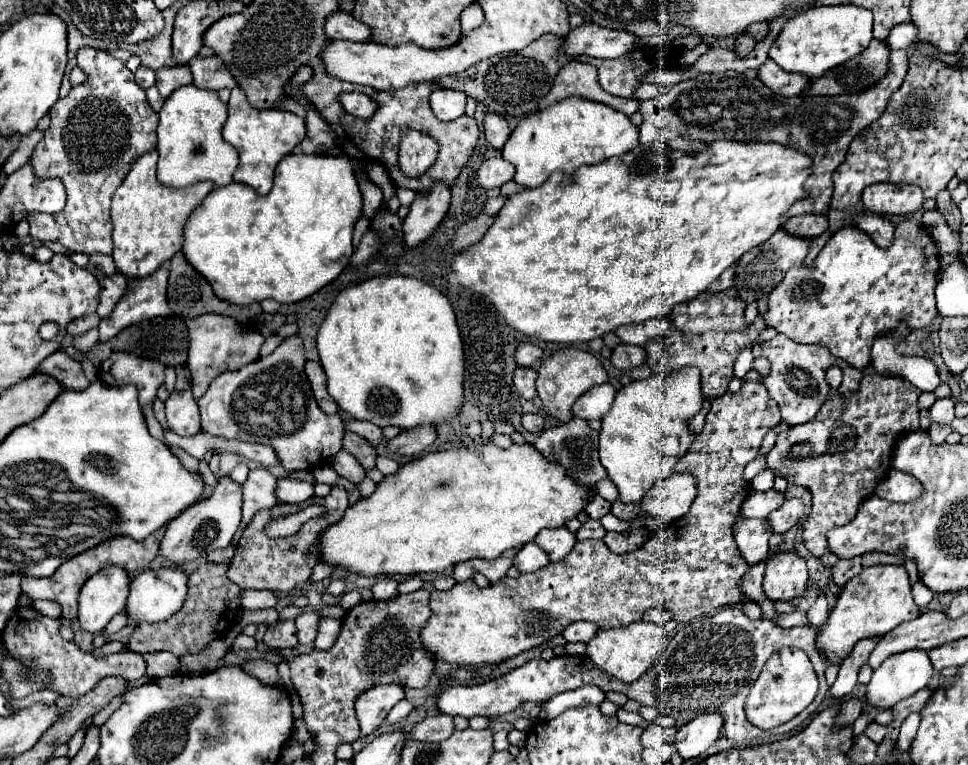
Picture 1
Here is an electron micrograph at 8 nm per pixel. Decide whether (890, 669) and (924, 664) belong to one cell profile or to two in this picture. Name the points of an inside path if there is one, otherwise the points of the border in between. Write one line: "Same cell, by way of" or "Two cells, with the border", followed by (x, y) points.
Same cell, by way of (889, 664)

